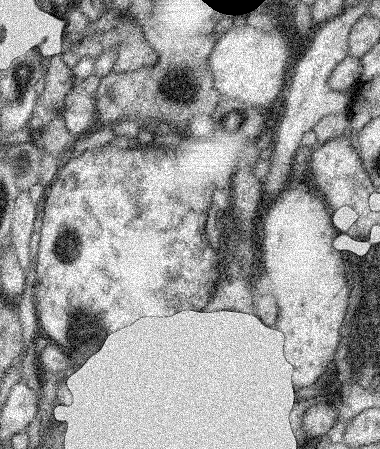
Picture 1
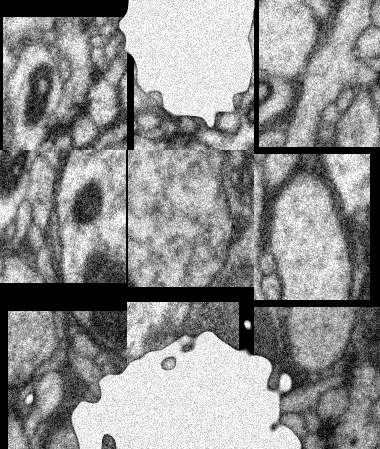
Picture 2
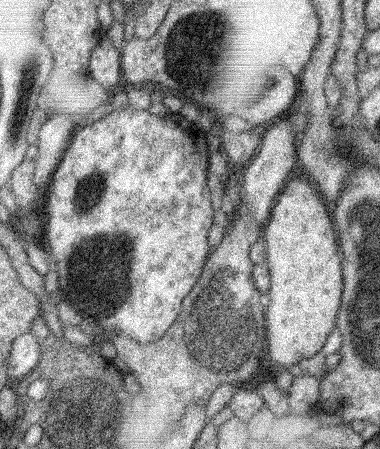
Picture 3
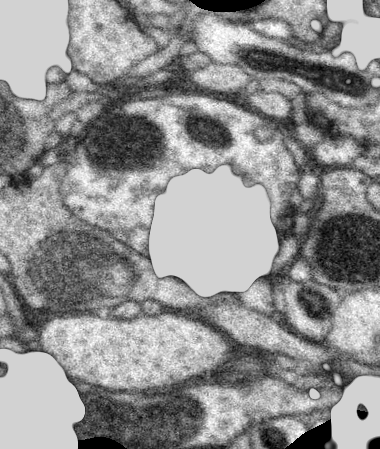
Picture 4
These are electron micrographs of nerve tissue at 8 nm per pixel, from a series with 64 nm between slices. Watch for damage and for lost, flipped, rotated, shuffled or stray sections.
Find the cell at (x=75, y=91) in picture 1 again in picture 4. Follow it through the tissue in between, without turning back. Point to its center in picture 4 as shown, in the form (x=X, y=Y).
(x=335, y=151)

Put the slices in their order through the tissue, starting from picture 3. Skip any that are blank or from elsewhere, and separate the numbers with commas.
3, 4, 2, 1

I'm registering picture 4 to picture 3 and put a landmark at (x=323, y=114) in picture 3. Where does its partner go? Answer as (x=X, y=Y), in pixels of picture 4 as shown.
(x=287, y=374)

